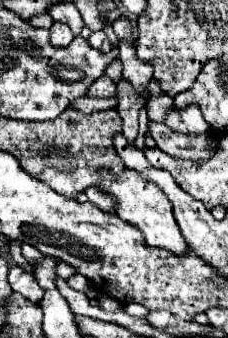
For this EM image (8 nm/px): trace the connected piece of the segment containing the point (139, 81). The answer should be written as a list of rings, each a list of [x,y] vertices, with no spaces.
[[[121,42],[121,46],[119,46],[119,60],[123,64],[123,78],[131,86],[139,88],[149,98],[147,88],[149,88],[149,84],[153,80],[153,68],[149,68],[145,62],[141,62],[137,58],[137,54],[135,54],[135,48],[125,44],[125,42]]]

